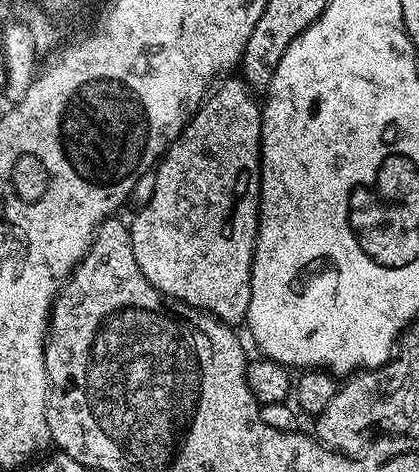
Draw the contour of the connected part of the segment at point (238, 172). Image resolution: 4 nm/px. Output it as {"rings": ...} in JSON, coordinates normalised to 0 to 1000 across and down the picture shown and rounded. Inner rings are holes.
{"rings":[[[542,161],[511,184],[508,195],[487,208],[465,244],[446,256],[425,292],[399,311],[372,358],[375,394],[365,405],[365,419],[356,432],[337,439],[322,453],[322,464],[310,464],[313,515],[317,542],[327,542],[327,559],[337,559],[337,576],[346,576],[346,593],[365,602],[382,623],[420,640],[439,640],[465,657],[482,657],[489,665],[539,682],[561,695],[587,676],[594,661],[594,627],[599,625],[599,561],[609,540],[609,502],[618,489],[618,299],[623,297],[623,254],[628,235],[621,210],[609,210],[597,182],[570,161]]]}

